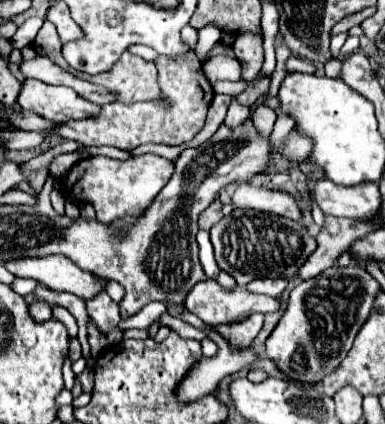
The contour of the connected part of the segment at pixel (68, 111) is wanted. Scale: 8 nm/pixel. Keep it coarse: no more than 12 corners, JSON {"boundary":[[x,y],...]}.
{"boundary":[[26,79],[22,109],[52,123],[100,111],[70,87]]}

